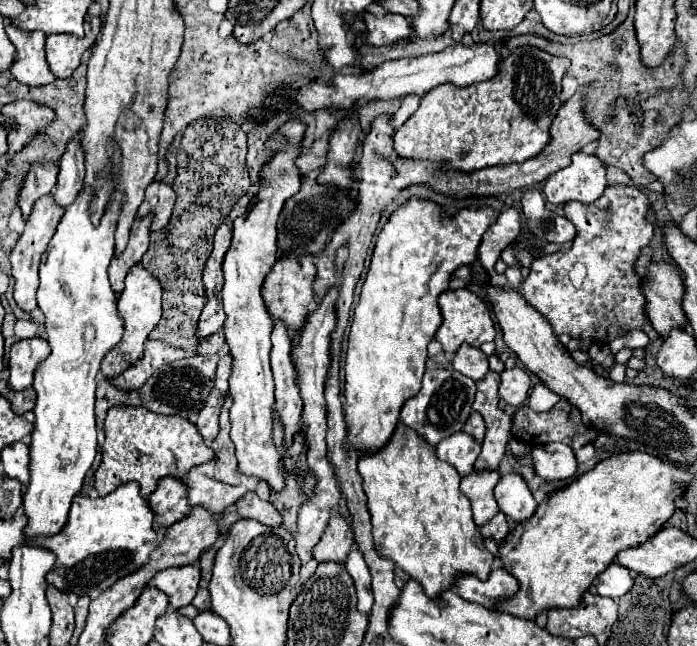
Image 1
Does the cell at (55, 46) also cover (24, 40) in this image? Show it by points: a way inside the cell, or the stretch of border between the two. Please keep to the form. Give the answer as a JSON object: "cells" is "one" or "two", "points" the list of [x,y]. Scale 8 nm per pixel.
{"cells":"two","points":[[47,36],[45,42],[46,61],[48,62],[50,71],[52,71],[52,73],[57,78]]}

